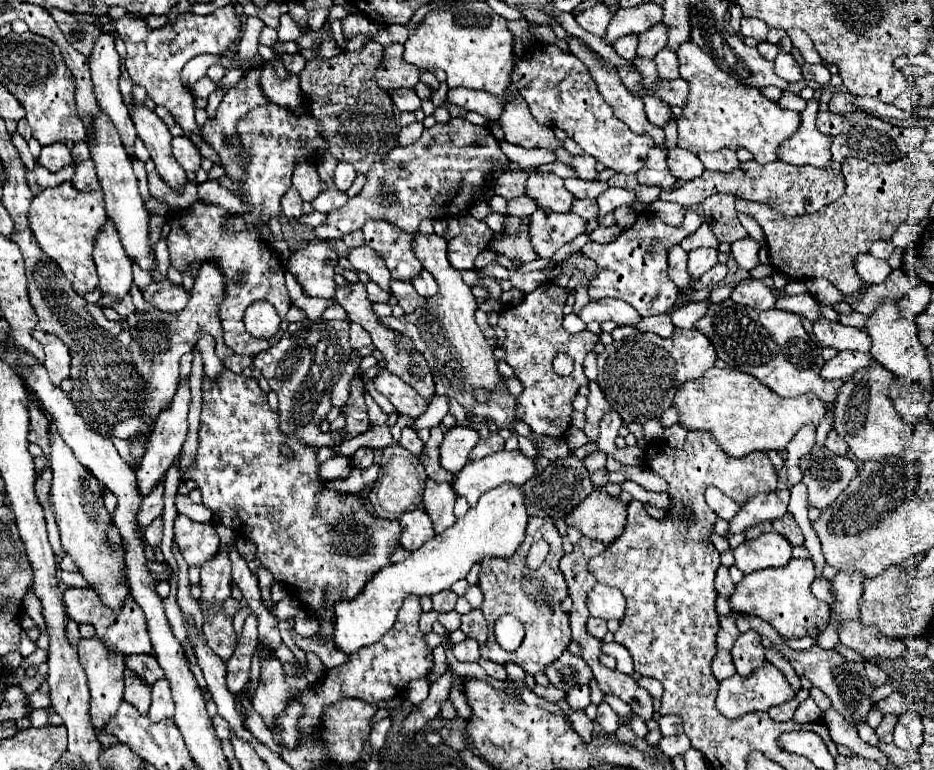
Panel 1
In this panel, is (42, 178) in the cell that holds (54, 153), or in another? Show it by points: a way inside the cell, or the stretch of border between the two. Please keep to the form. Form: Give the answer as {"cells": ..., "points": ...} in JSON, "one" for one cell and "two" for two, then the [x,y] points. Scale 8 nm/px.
{"cells":"two","points":[[38,166],[46,168],[47,170],[49,170],[49,172],[57,173],[60,172],[62,169],[65,169],[66,166],[74,165]]}

